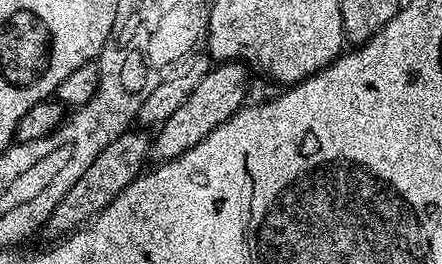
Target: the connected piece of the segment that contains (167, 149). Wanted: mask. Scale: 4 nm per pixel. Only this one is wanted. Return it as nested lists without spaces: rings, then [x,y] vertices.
[[[241,62],[212,65],[205,80],[201,80],[201,84],[197,84],[197,88],[189,92],[185,104],[181,104],[181,108],[177,108],[177,112],[173,112],[173,116],[169,116],[154,131],[150,161],[155,164],[172,162],[177,156],[189,152],[189,148],[201,144],[201,140],[205,140],[209,132],[213,132],[222,122],[226,122],[231,115],[238,112],[244,105],[243,97],[247,94],[247,74],[249,75],[248,67]]]

